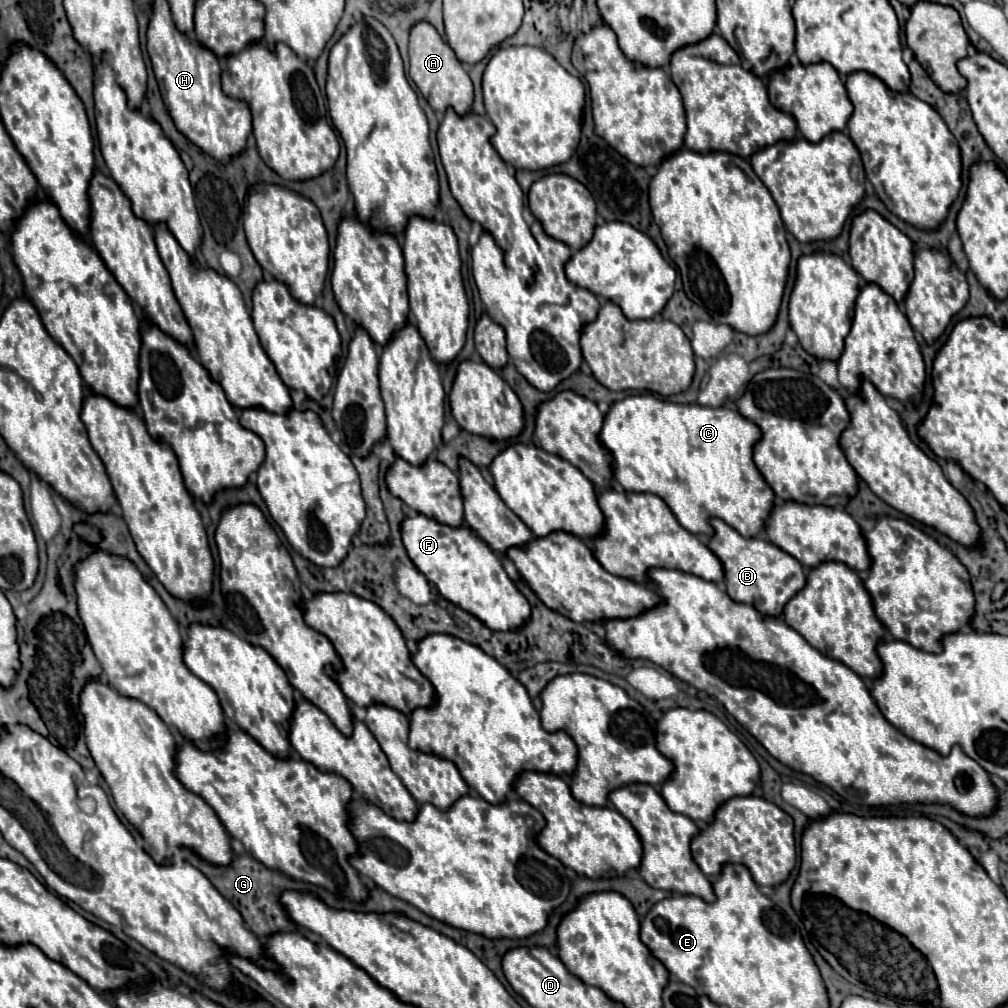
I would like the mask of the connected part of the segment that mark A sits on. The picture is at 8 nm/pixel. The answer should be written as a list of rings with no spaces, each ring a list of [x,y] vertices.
[[[420,21],[412,27],[410,31],[410,45],[408,45],[408,55],[410,55],[410,71],[408,75],[420,89],[420,93],[426,97],[430,107],[434,111],[446,111],[446,107],[452,107],[456,113],[464,115],[468,113],[474,91],[472,91],[472,81],[464,69],[464,65],[458,61],[456,53],[450,49],[450,45],[438,35],[436,27],[428,21]]]

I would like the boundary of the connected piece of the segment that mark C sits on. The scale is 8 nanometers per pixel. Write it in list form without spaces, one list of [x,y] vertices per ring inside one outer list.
[[[646,393],[646,395],[632,395],[632,397],[626,397],[621,401],[616,401],[610,405],[610,411],[606,413],[606,425],[602,425],[602,431],[600,431],[600,443],[602,447],[606,447],[606,451],[612,455],[612,477],[618,485],[622,485],[626,491],[636,491],[636,493],[654,493],[658,495],[670,509],[672,513],[676,515],[678,523],[688,529],[690,533],[694,535],[712,535],[712,527],[708,525],[708,519],[710,517],[720,517],[722,521],[726,521],[732,529],[736,529],[740,535],[744,537],[754,537],[758,535],[758,531],[764,527],[764,521],[766,517],[770,515],[770,509],[774,505],[774,491],[768,487],[768,483],[764,481],[764,477],[760,475],[760,471],[756,469],[754,461],[752,461],[752,447],[754,443],[760,439],[760,429],[744,419],[738,411],[730,411],[726,407],[704,407],[704,405],[698,405],[698,403],[690,403],[690,405],[682,405],[682,403],[672,403],[666,399],[659,399]]]

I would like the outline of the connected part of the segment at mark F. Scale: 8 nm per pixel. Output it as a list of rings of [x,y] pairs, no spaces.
[[[426,515],[406,517],[400,525],[402,543],[418,571],[436,585],[440,595],[464,611],[480,617],[490,629],[520,629],[530,605],[498,563],[496,553],[470,527],[442,525]]]

